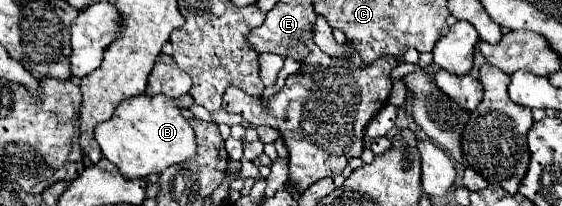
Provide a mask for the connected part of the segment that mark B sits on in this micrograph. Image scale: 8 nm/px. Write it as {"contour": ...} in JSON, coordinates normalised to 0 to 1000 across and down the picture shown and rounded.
{"contour":[[[238,461],[221,481],[192,587],[171,607],[167,665],[181,723],[181,752],[228,869],[288,840],[295,811],[324,791],[349,743],[345,626],[324,568],[324,539],[310,481],[299,481],[295,461]]]}

